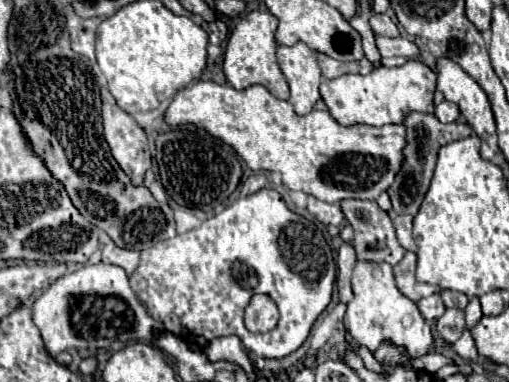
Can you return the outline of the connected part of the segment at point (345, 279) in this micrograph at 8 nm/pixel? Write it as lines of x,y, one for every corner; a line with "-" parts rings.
341,244
339,256
337,256
337,290
339,290
339,300
345,304
353,298
351,272
355,262
357,262
355,248
351,244

